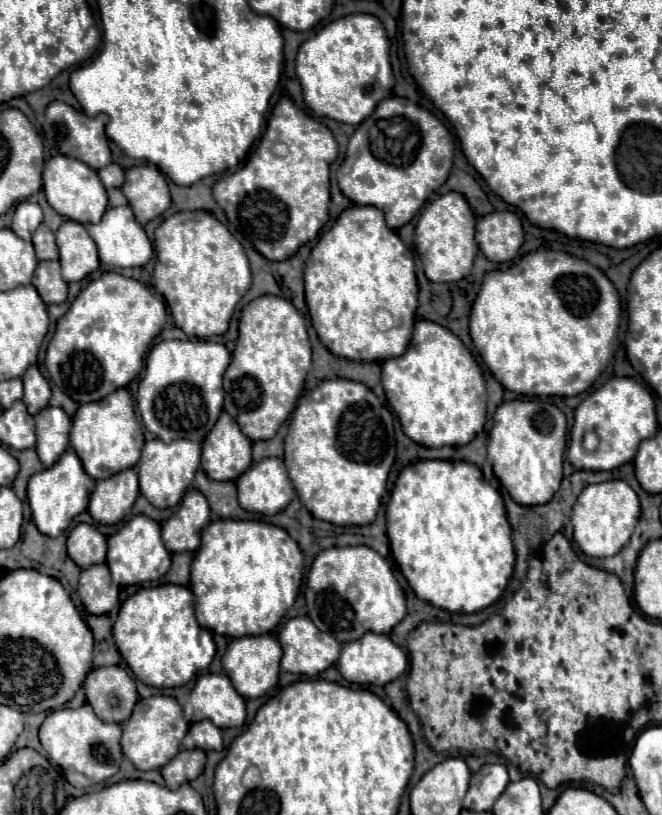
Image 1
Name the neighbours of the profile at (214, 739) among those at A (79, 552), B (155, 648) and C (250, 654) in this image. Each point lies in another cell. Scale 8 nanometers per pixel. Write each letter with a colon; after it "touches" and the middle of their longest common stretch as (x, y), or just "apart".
A: apart
B: apart
C: apart

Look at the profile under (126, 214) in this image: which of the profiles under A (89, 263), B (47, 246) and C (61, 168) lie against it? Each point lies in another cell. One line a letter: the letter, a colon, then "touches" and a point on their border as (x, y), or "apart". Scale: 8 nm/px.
A: touches (94, 243)
B: apart
C: touches (100, 220)

